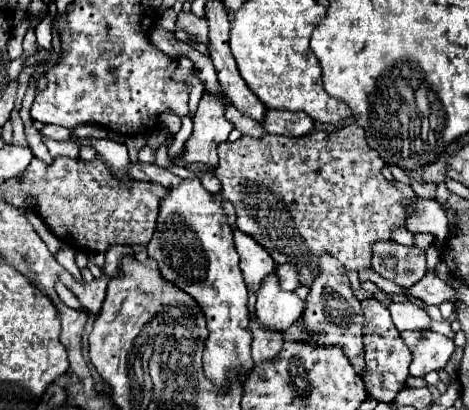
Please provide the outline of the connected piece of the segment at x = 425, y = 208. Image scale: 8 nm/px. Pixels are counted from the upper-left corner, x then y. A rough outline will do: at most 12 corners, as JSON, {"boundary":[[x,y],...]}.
{"boundary":[[415,200],[407,218],[413,234],[431,232],[445,246],[449,240],[443,208],[435,200]]}

